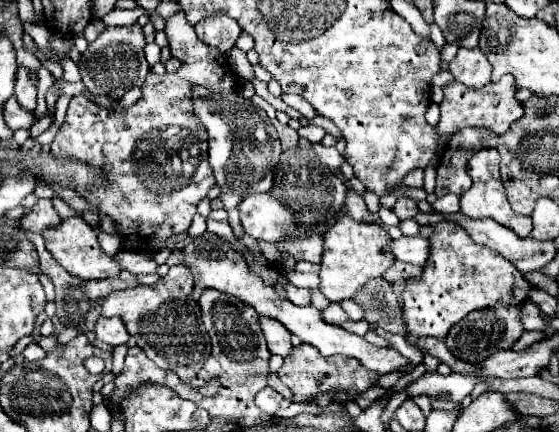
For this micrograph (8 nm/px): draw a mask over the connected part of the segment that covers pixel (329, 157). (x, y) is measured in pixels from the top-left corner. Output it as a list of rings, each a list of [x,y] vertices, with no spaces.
[[[314,144],[314,150],[320,156],[320,160],[322,160],[324,166],[328,166],[334,172],[340,168],[340,164],[342,164],[344,158],[338,154],[336,148],[326,148],[326,146],[320,146],[320,144]]]

